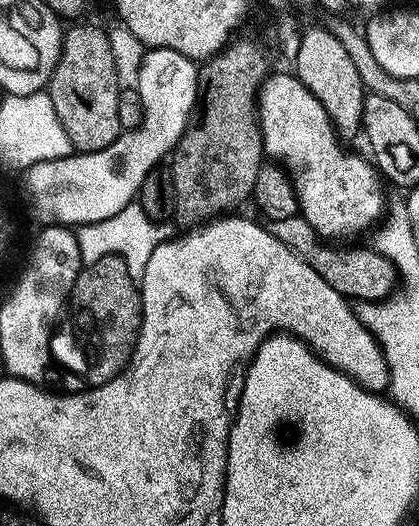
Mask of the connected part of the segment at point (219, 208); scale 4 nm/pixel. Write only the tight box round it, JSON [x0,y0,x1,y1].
[170,55,266,229]

